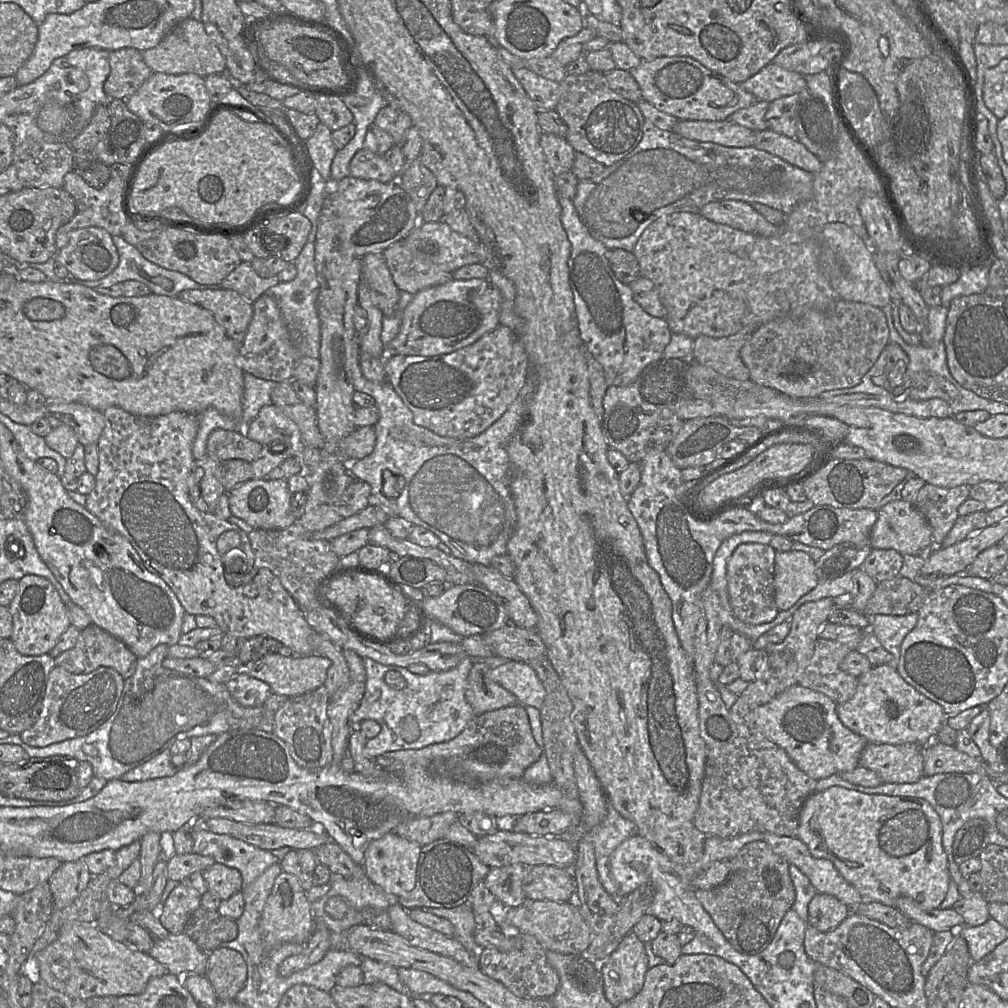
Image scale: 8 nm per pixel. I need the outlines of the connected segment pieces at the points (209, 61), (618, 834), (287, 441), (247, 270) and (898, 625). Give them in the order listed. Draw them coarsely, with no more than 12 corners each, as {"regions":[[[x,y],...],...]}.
{"regions":[[[179,22],[141,53],[153,72],[226,73],[202,22]],[[609,801],[590,831],[599,881],[615,898],[610,856],[635,835],[635,824]],[[273,403],[244,427],[246,437],[290,450],[305,449],[298,426]],[[242,261],[220,283],[254,303],[279,281]],[[876,614],[869,631],[892,654],[897,669],[900,646],[918,614]]]}

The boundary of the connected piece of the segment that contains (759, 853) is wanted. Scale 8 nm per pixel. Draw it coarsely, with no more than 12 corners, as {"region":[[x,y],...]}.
{"region":[[764,841],[696,897],[732,947],[756,955],[795,901]]}

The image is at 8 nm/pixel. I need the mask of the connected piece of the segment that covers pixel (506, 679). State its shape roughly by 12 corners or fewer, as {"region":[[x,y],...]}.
{"region":[[508,661],[488,677],[518,704],[542,707],[546,690],[527,663]]}

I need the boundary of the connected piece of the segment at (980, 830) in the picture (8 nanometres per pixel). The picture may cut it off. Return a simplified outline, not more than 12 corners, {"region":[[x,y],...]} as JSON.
{"region":[[967,821],[955,834],[955,862],[979,857],[989,845],[989,826]]}

